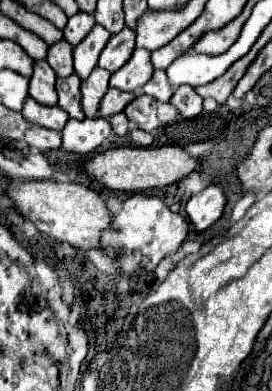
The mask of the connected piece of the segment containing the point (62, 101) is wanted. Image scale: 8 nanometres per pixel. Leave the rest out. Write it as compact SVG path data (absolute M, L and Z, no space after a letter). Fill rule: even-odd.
M71 74L67 78L57 78L57 94L59 94L59 106L75 120L83 120L85 114L81 110L81 92L79 92L81 78L77 74Z

